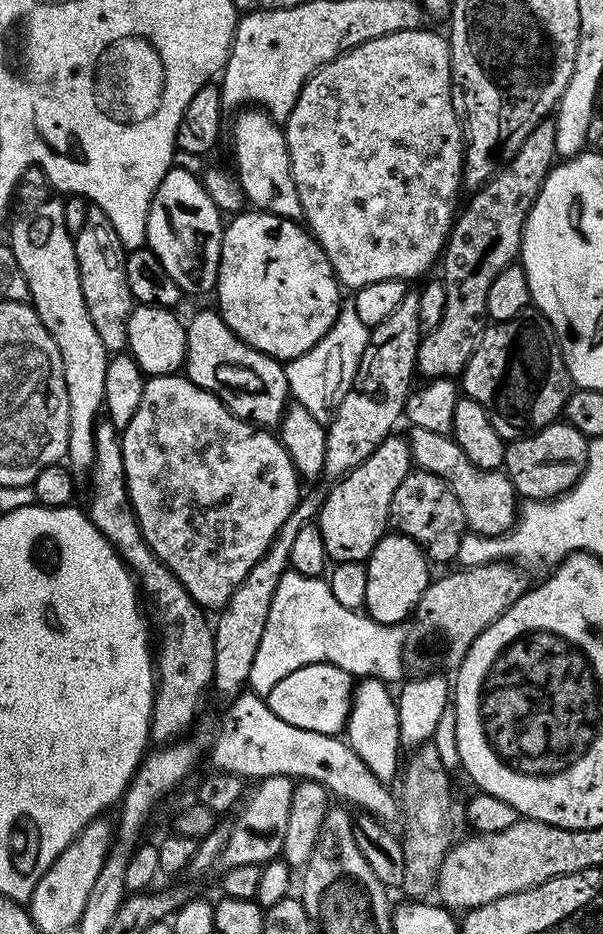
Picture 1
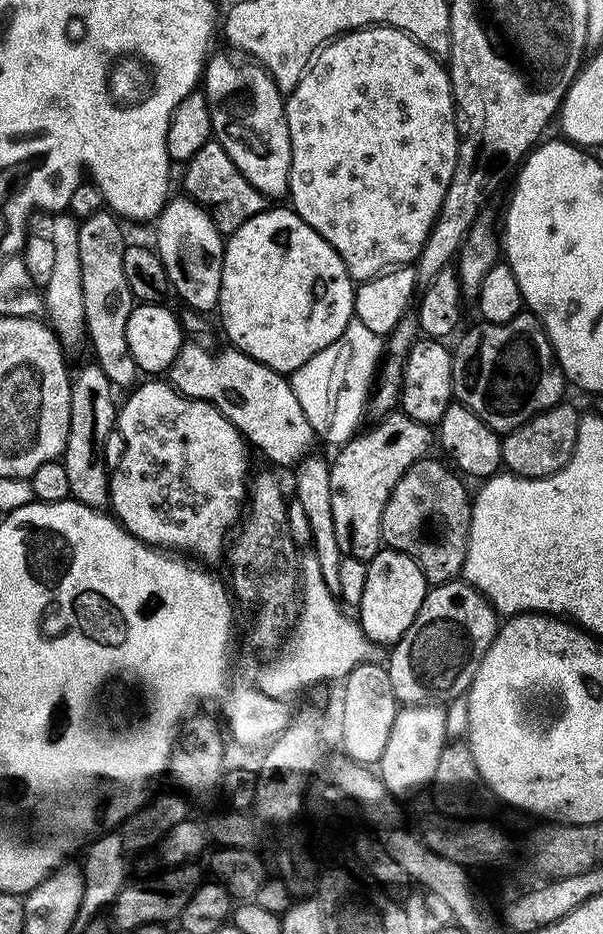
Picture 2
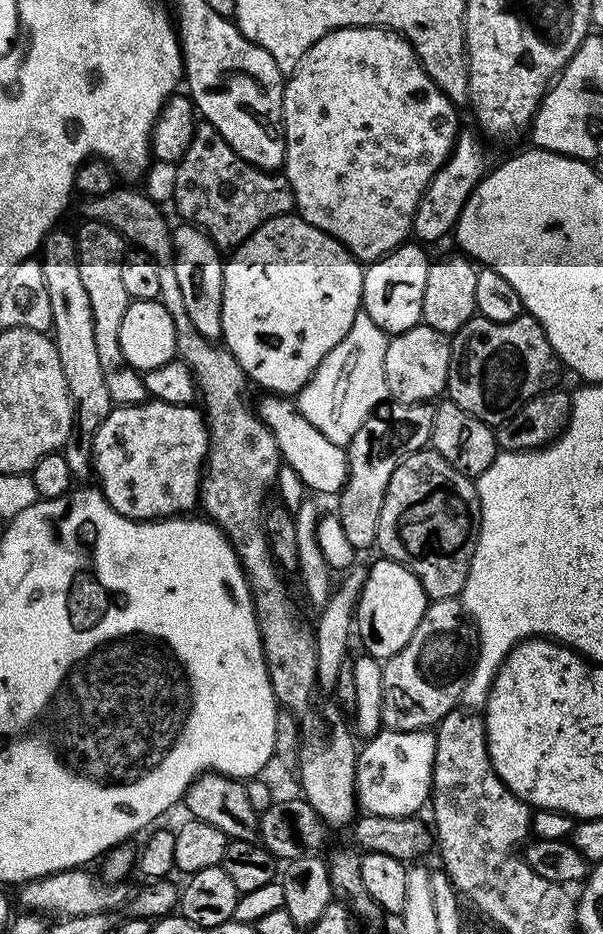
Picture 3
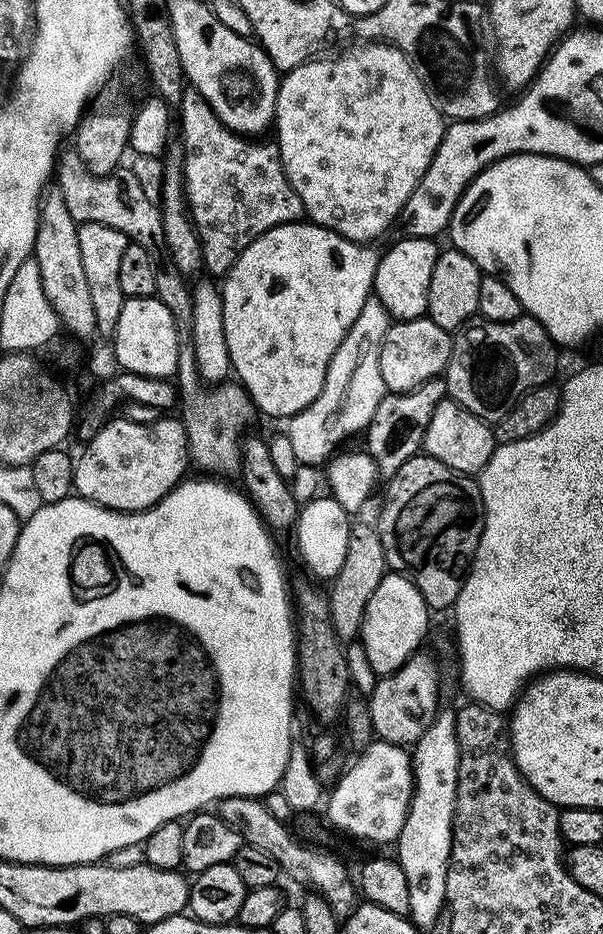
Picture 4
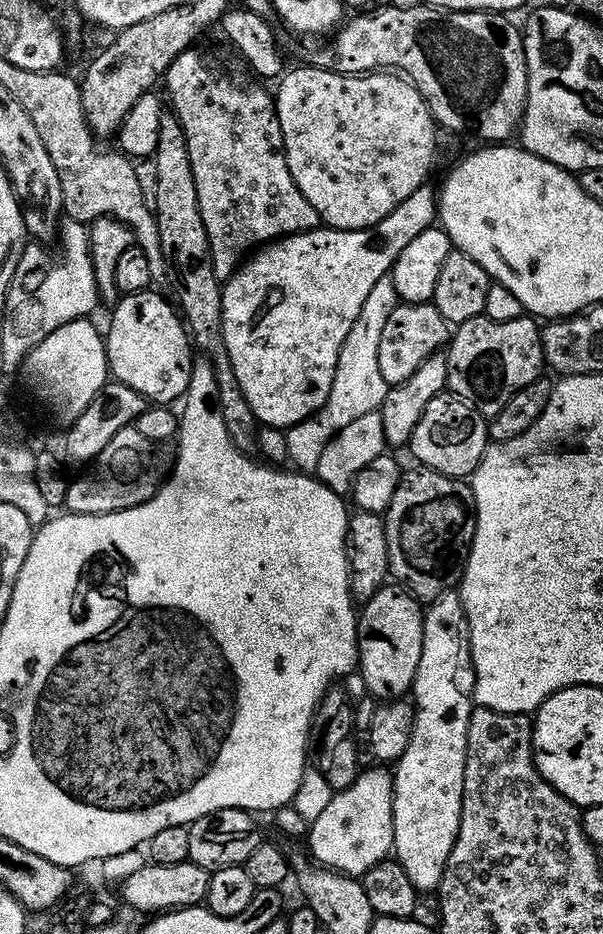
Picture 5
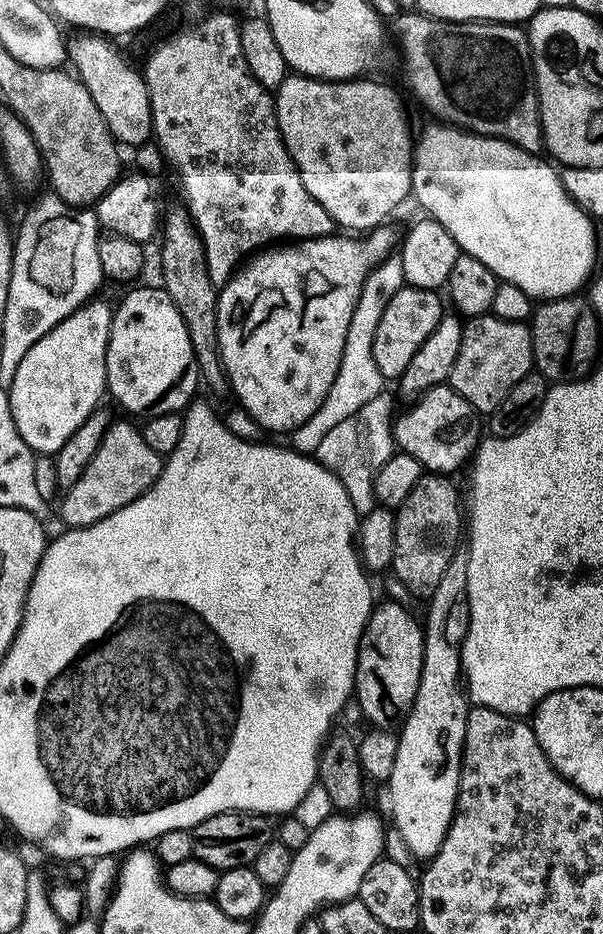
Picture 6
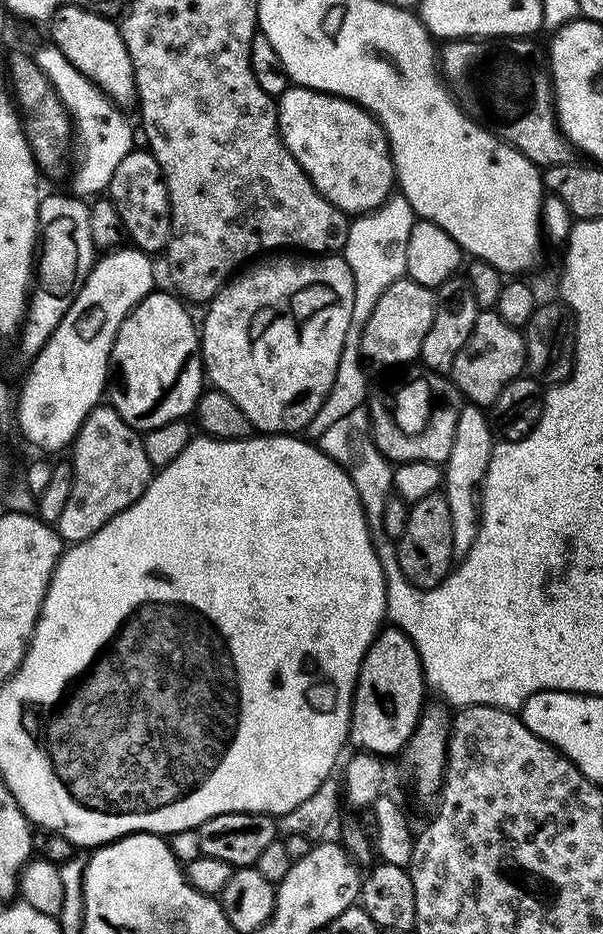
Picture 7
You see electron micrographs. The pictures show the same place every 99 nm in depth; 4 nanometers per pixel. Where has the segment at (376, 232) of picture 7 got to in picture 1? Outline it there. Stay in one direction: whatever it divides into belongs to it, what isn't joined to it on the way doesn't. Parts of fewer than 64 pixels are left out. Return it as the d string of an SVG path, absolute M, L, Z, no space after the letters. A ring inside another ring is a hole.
M341 303L334 326L330 326L330 330L326 330L318 343L306 350L306 354L284 364L291 399L304 406L314 418L323 422L331 421L336 407L342 402L342 398L346 398L354 382L358 362L368 345L369 331L362 318L358 318L355 303Z

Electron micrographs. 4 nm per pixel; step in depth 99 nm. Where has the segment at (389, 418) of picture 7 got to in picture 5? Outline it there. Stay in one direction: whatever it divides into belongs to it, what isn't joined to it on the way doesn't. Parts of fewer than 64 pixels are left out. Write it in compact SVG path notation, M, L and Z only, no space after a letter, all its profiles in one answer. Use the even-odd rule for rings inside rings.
M445 390L426 402L426 410L422 410L418 426L414 426L410 449L417 465L433 468L447 476L468 478L482 462L489 443L486 417L455 392Z

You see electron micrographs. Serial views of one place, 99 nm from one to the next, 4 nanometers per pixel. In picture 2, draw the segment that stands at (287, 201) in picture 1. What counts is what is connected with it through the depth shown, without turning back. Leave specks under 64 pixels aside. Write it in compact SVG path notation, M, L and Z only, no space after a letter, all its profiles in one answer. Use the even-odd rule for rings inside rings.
M218 50L209 57L205 64L202 91L208 104L212 105L212 135L220 141L222 150L230 154L230 162L234 162L234 166L242 170L242 178L246 178L246 182L250 182L265 198L287 197L292 147L290 146L288 119L284 113L285 97L263 67L255 62L240 64L238 60L240 58L232 56Z

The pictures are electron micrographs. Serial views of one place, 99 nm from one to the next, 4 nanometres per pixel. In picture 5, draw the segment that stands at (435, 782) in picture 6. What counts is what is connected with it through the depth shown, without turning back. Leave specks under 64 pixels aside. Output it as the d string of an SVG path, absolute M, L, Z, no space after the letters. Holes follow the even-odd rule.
M449 590L438 594L436 600L431 601L423 609L424 613L424 637L422 638L422 658L418 658L418 670L414 674L414 682L410 689L410 696L416 699L414 703L414 715L412 717L412 732L408 735L408 745L406 750L395 761L392 772L392 847L394 849L394 859L397 864L406 870L406 878L416 887L417 893L435 893L440 886L440 879L444 873L444 863L450 858L450 850L454 850L454 842L458 838L458 826L460 825L460 815L462 814L462 794L464 793L464 767L466 766L466 749L468 749L468 720L471 717L474 707L469 693L476 684L476 671L472 669L472 650L468 642L468 616L464 613L464 604L460 600L460 593L456 590Z

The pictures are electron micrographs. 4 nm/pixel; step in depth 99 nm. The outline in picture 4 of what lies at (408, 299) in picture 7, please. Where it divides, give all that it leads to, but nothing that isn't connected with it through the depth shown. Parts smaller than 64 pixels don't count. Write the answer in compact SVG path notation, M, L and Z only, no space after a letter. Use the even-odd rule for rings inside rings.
M427 315L419 316L417 320L398 320L389 323L386 338L382 338L382 354L378 354L378 370L382 370L382 382L388 392L409 392L418 390L426 382L445 375L450 354L452 353L453 333L442 330L438 322L428 319Z

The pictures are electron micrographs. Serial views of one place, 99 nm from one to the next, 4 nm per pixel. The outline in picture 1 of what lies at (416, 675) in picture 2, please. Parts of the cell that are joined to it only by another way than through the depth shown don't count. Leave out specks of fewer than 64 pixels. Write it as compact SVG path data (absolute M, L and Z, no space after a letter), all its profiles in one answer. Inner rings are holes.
M492 560L489 564L479 564L473 568L461 567L460 572L452 572L449 576L440 576L431 581L426 591L422 594L422 598L416 603L416 610L410 617L410 623L407 625L407 636L405 638L404 646L404 663L407 671L412 674L432 674L437 670L444 670L440 668L449 668L449 670L455 670L459 668L460 663L466 658L466 654L470 650L470 646L474 642L474 638L478 638L478 634L482 634L482 630L486 630L486 626L493 624L495 620L502 615L507 608L514 606L514 602L519 596L523 596L530 587L530 581L526 577L520 576L520 572L515 563L507 560Z

